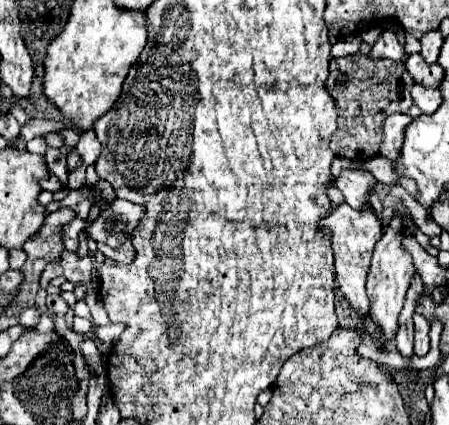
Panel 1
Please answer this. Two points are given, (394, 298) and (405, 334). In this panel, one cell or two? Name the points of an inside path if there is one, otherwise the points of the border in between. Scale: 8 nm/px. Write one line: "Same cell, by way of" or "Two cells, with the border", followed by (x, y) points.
Two cells, with the border (394, 343), (396, 331), (398, 331), (399, 327), (398, 319), (404, 306), (405, 296), (411, 287), (411, 282), (416, 272)

